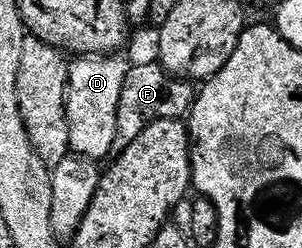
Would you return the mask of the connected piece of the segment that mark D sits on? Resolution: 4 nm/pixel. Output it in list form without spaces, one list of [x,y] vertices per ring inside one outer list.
[[[96,55],[93,57],[80,57],[72,60],[67,66],[67,126],[69,127],[70,152],[92,163],[99,160],[110,151],[115,141],[115,112],[118,109],[118,100],[125,87],[125,75],[128,62],[123,62],[118,55]]]

